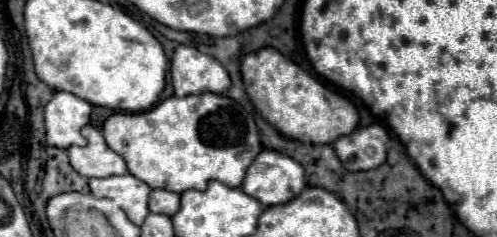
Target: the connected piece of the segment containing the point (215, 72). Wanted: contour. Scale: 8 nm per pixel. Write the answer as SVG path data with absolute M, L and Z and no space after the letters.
M178 45L170 65L174 95L198 95L198 93L226 93L230 87L228 71L210 55L200 53L194 47Z

